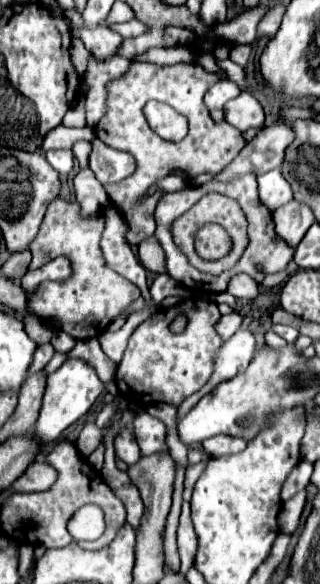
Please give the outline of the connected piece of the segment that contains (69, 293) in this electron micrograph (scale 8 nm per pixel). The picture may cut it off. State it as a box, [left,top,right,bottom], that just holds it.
[26,200,138,340]

